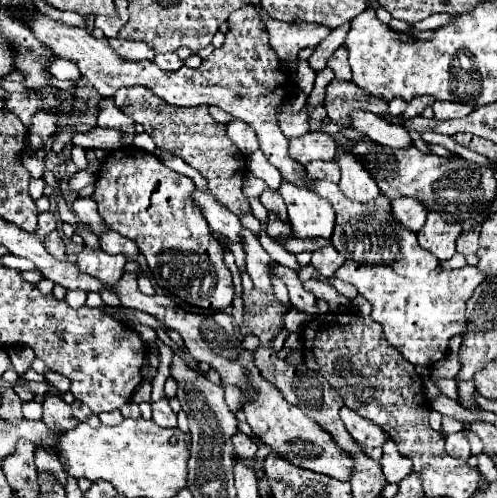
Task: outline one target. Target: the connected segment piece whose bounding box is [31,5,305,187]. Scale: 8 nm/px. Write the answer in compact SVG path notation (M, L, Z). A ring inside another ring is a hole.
M253 5L237 9L227 19L229 31L225 35L225 43L215 49L197 69L181 67L179 71L161 71L153 61L123 61L113 53L105 39L95 39L87 29L61 25L49 17L35 17L33 29L41 41L49 41L51 49L55 49L57 57L73 59L81 71L81 75L99 91L103 97L115 95L121 87L143 85L151 89L157 97L173 107L195 107L195 105L217 105L223 111L231 113L235 119L245 121L255 129L259 147L267 161L281 171L281 177L293 185L305 187L303 171L305 167L299 161L293 161L287 153L289 139L281 133L275 117L275 109L279 103L291 95L291 77L287 67L279 63L277 53L271 49L265 23L257 15ZM287 93L287 95L285 95Z

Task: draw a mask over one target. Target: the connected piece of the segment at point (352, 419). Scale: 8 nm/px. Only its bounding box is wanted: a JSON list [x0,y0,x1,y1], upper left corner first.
[341,407,385,449]

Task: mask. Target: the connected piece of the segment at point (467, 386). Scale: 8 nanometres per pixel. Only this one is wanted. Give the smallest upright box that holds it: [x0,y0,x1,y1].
[459,381,477,407]

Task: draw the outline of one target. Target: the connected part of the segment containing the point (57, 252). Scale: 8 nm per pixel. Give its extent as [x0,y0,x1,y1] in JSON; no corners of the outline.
[45,231,67,261]

